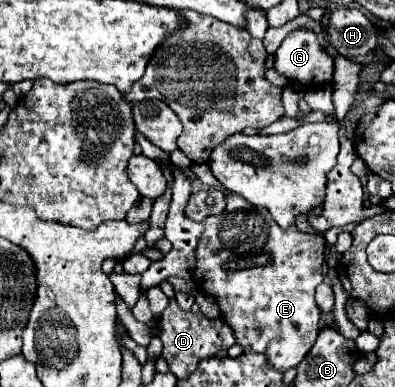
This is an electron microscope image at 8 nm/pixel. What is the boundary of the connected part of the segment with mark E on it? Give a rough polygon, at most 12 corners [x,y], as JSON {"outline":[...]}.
{"outline":[[227,194],[193,280],[243,352],[297,366],[325,240]]}

